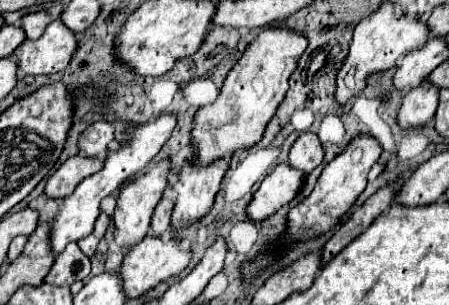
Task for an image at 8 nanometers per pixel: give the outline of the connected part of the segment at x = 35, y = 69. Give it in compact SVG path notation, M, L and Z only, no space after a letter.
M58 18L38 40L26 40L16 48L18 66L24 74L54 74L64 70L74 52L78 50L78 38L64 26L64 22Z

